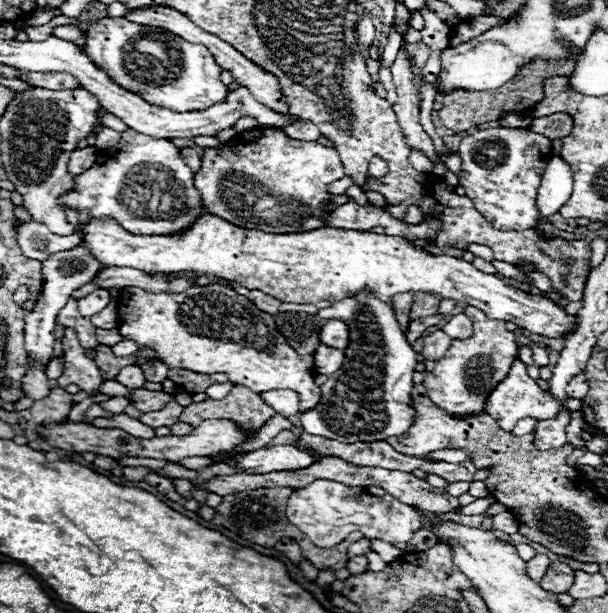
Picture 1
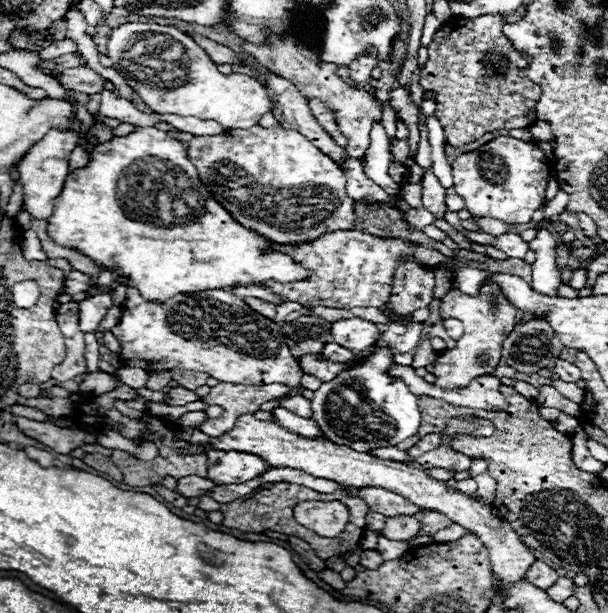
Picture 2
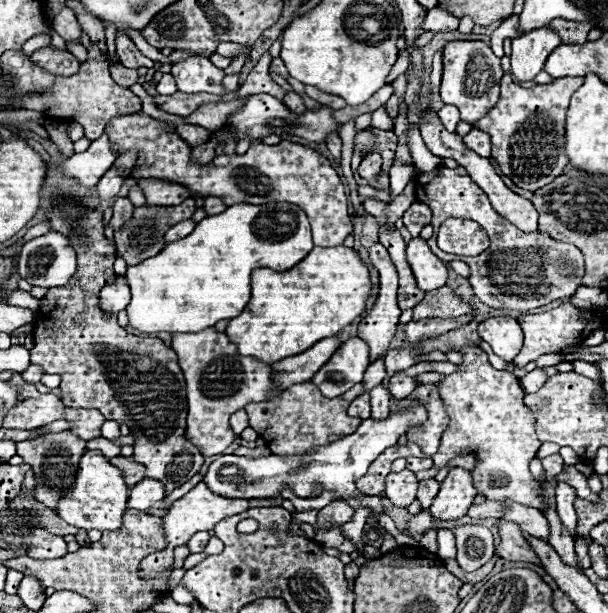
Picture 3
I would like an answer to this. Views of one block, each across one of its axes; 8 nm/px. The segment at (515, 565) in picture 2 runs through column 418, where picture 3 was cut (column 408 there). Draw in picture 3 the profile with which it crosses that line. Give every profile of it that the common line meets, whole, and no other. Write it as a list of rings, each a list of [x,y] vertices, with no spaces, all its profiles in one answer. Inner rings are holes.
[[[402,470],[398,474],[388,474],[386,478],[386,498],[398,506],[398,508],[408,508],[416,500],[416,490],[418,490],[418,480],[414,472]]]

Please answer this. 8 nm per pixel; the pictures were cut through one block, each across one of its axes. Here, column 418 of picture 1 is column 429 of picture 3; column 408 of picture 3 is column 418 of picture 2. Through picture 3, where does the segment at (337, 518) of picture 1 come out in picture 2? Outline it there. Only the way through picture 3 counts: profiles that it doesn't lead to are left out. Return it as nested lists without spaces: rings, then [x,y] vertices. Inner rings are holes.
[[[406,514],[386,518],[384,528],[378,530],[380,536],[384,536],[388,540],[402,540],[402,542],[416,538],[418,532],[420,532],[420,522],[414,516],[406,516]]]

